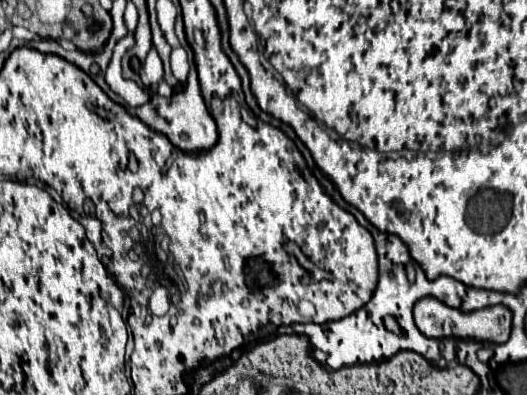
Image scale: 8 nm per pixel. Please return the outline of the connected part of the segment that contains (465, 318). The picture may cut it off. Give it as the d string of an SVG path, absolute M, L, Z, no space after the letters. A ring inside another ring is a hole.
M421 298L415 308L413 308L413 316L415 316L415 324L417 328L429 336L429 338L447 338L447 336L455 336L455 338L473 338L473 340L489 340L489 342L505 342L509 338L511 332L511 312L505 306L489 306L477 312L469 312L463 314L461 310L455 310L443 302L439 302L437 298Z

